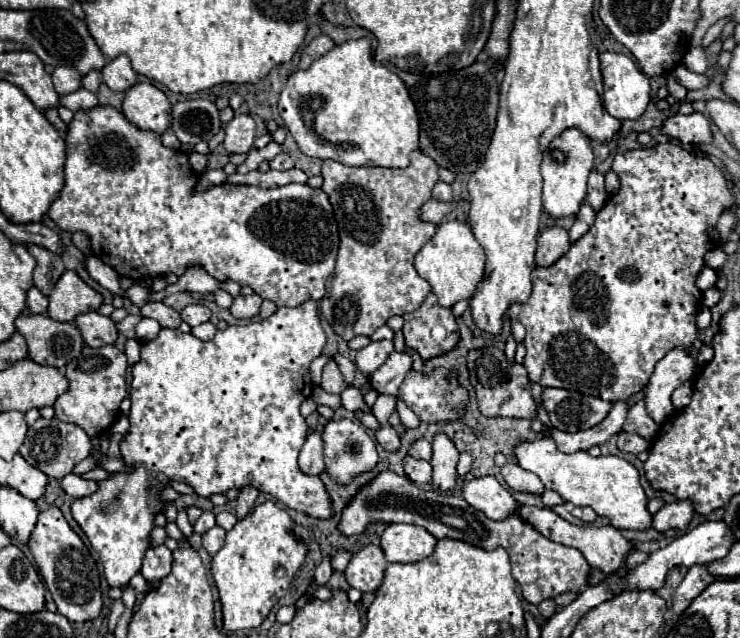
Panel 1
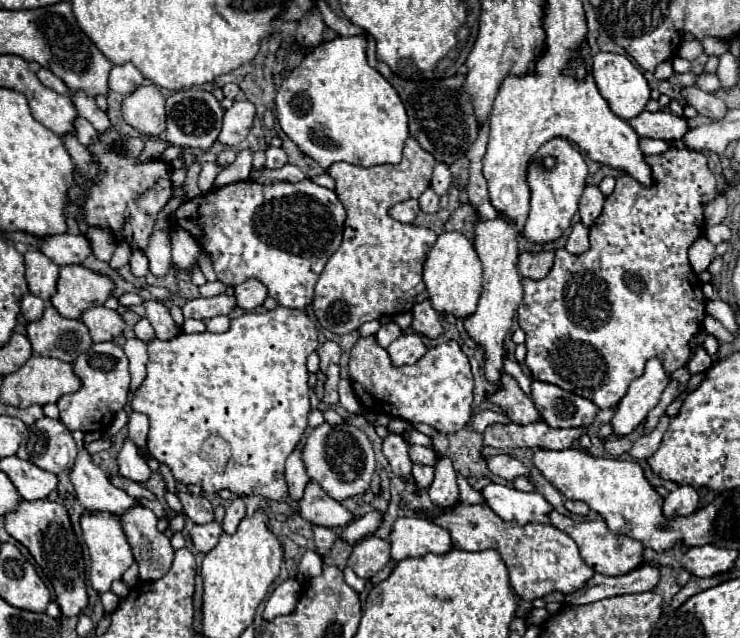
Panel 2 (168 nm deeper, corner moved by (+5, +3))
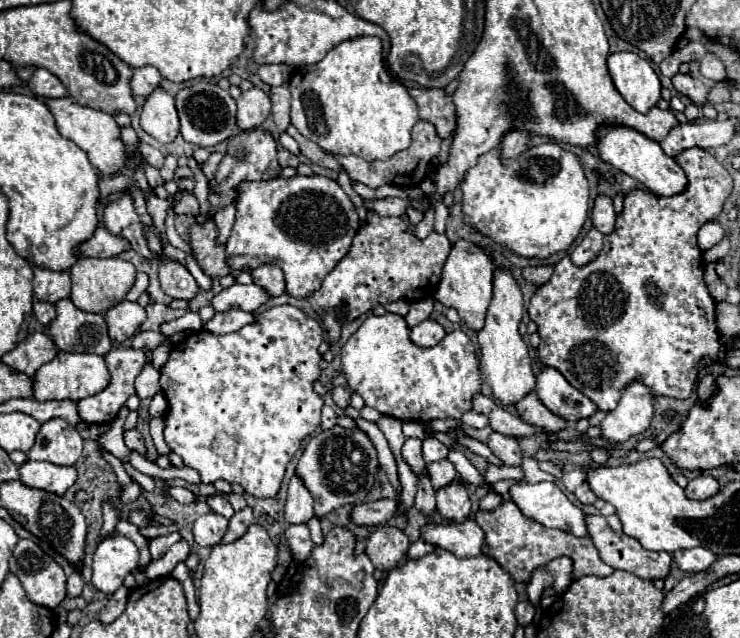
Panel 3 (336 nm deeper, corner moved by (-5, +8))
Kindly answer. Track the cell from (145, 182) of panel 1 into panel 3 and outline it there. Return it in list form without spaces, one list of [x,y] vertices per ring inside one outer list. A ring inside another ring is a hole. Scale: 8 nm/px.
[[[292,176],[270,182],[242,182],[240,198],[236,202],[236,222],[226,242],[226,256],[232,270],[244,266],[256,268],[260,264],[274,264],[286,276],[286,292],[294,298],[306,298],[322,286],[326,274],[348,254],[352,238],[360,228],[356,208],[338,182],[326,176]]]

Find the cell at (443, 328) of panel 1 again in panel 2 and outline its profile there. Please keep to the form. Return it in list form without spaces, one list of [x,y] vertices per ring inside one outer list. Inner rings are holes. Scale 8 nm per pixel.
[[[430,299],[418,303],[412,307],[412,329],[414,333],[418,335],[424,335],[424,337],[430,337],[430,339],[436,339],[444,333],[444,327],[442,327],[442,317],[434,311]]]

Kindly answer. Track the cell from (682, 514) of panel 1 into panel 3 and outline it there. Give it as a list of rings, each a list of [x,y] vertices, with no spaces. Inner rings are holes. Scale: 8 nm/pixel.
[[[698,476],[688,482],[686,496],[692,500],[706,500],[718,492],[718,480],[712,476]]]

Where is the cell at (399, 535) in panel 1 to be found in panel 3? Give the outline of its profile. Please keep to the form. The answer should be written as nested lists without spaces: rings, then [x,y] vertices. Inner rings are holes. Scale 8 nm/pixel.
[[[474,520],[462,524],[428,524],[422,528],[422,540],[432,542],[460,558],[480,556],[484,546],[484,530]]]

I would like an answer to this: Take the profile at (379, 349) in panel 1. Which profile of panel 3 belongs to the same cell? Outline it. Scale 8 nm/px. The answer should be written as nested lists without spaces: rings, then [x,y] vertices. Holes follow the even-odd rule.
[[[432,298],[412,302],[412,304],[410,304],[410,312],[406,314],[406,322],[408,322],[408,326],[412,328],[412,326],[420,324],[422,320],[426,320],[426,318],[430,316],[432,308],[434,308],[434,300],[432,300]]]

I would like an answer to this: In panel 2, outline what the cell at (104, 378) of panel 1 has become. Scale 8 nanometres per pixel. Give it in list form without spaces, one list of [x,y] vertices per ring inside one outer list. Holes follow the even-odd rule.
[[[112,341],[106,343],[94,343],[90,351],[78,355],[74,361],[74,373],[80,379],[82,387],[76,393],[64,395],[58,399],[58,409],[60,409],[60,421],[70,429],[70,431],[106,431],[114,419],[114,415],[124,409],[128,401],[128,391],[130,391],[130,373],[128,373],[128,357]]]

